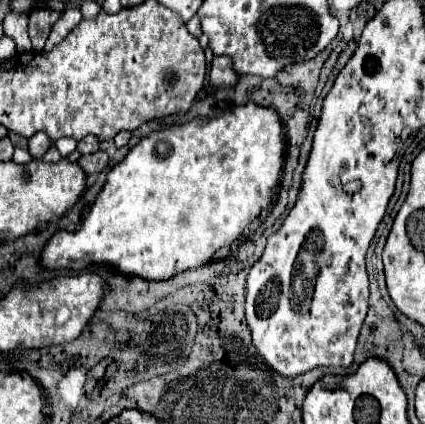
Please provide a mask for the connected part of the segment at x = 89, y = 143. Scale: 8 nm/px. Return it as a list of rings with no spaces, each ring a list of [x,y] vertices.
[[[88,135],[82,141],[78,141],[78,147],[76,149],[80,151],[80,155],[90,155],[90,153],[96,153],[100,149],[100,143],[98,143],[96,137]]]

